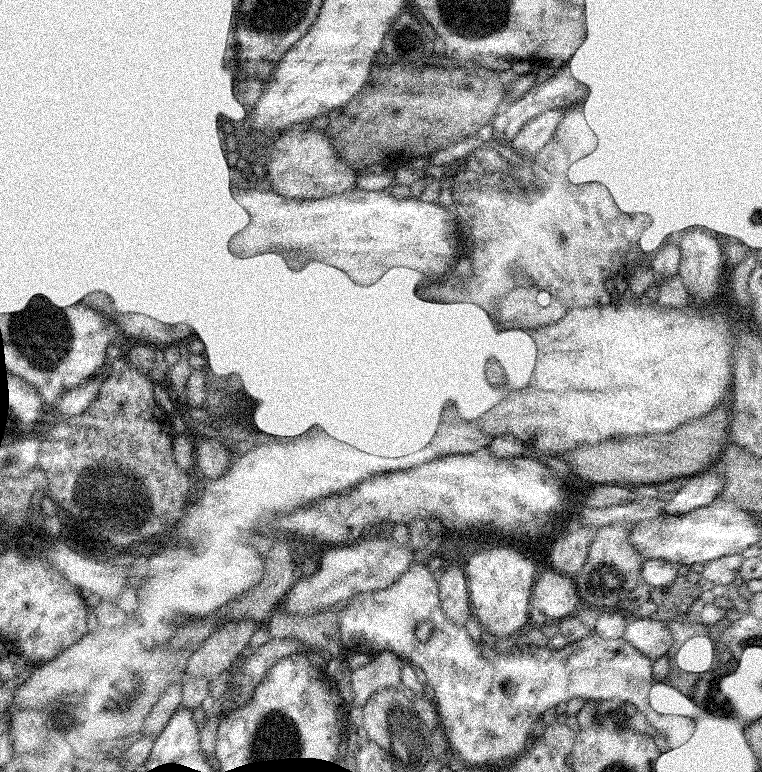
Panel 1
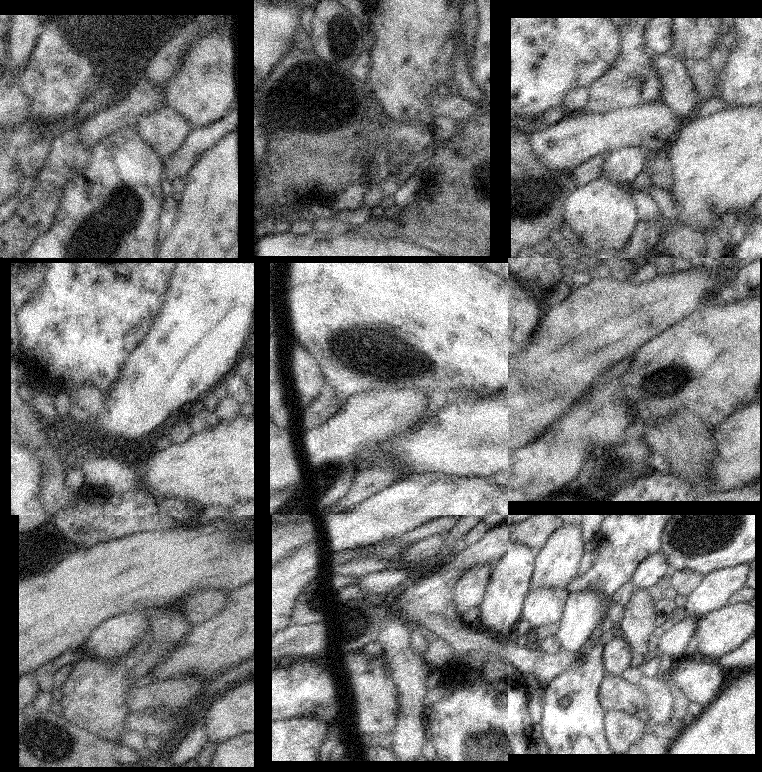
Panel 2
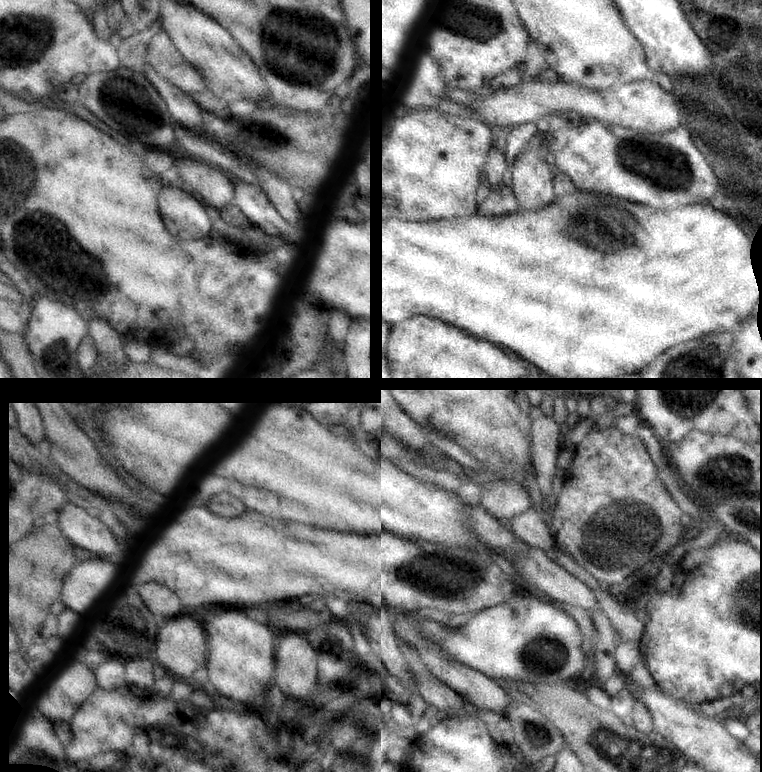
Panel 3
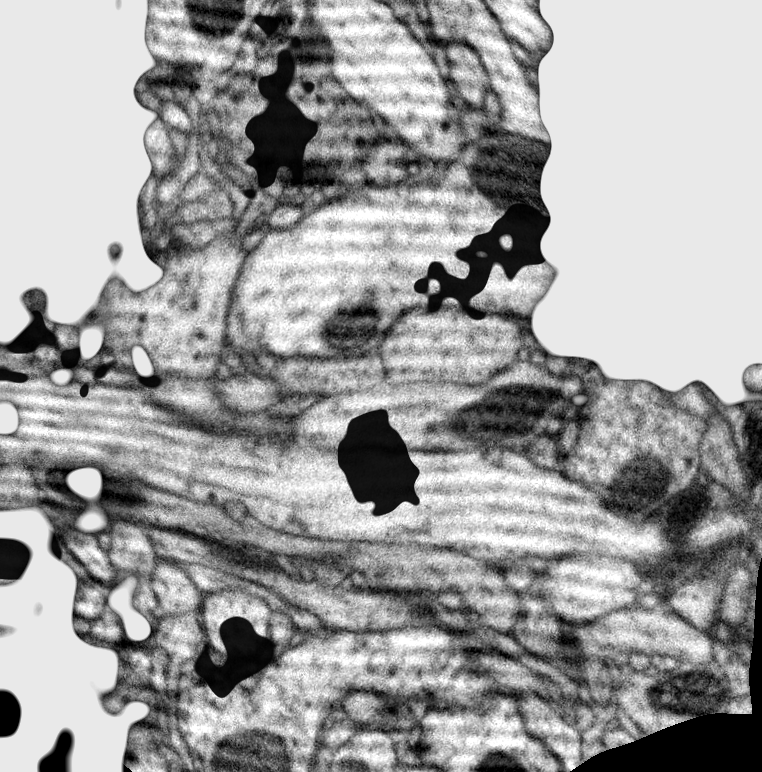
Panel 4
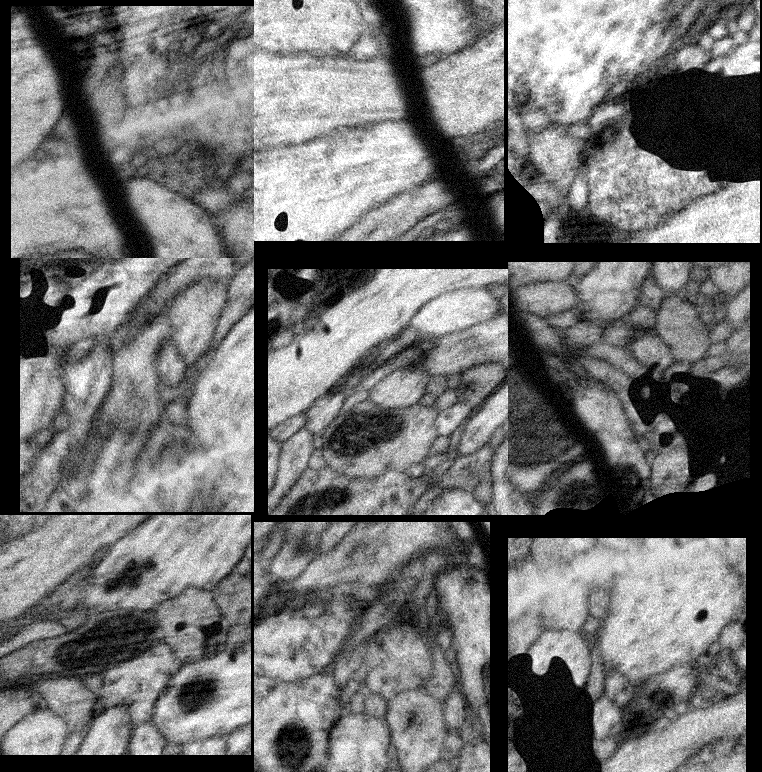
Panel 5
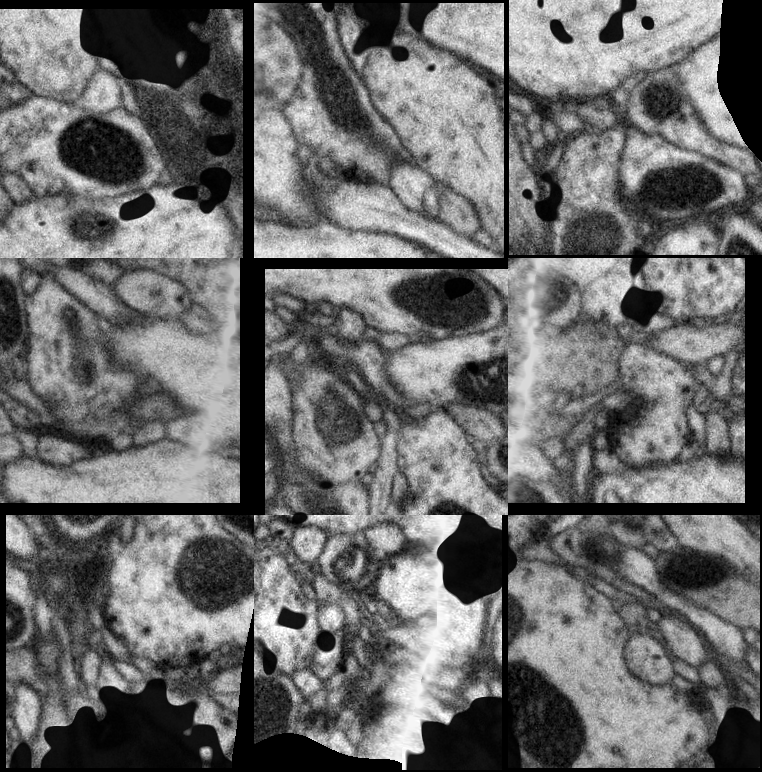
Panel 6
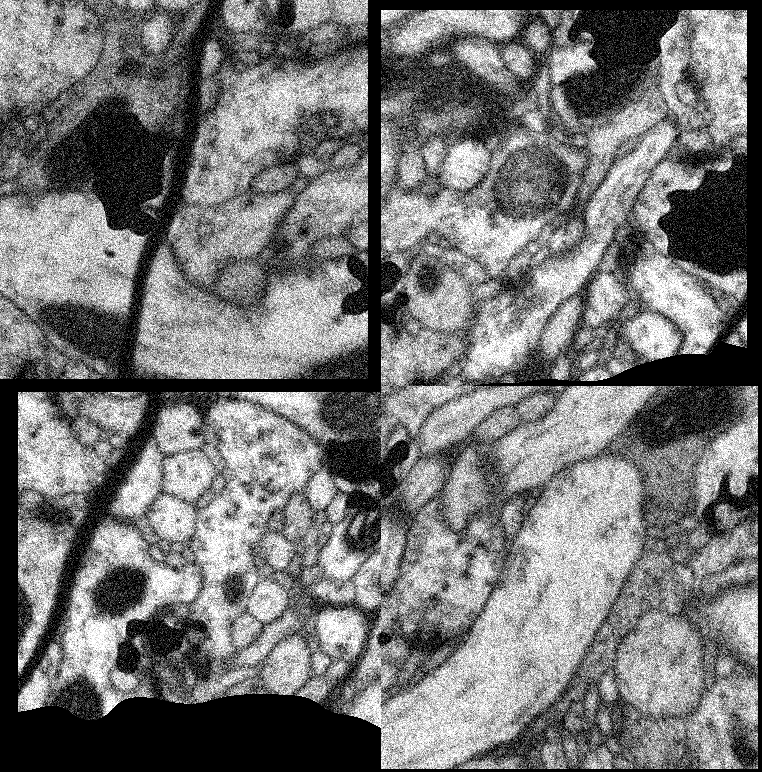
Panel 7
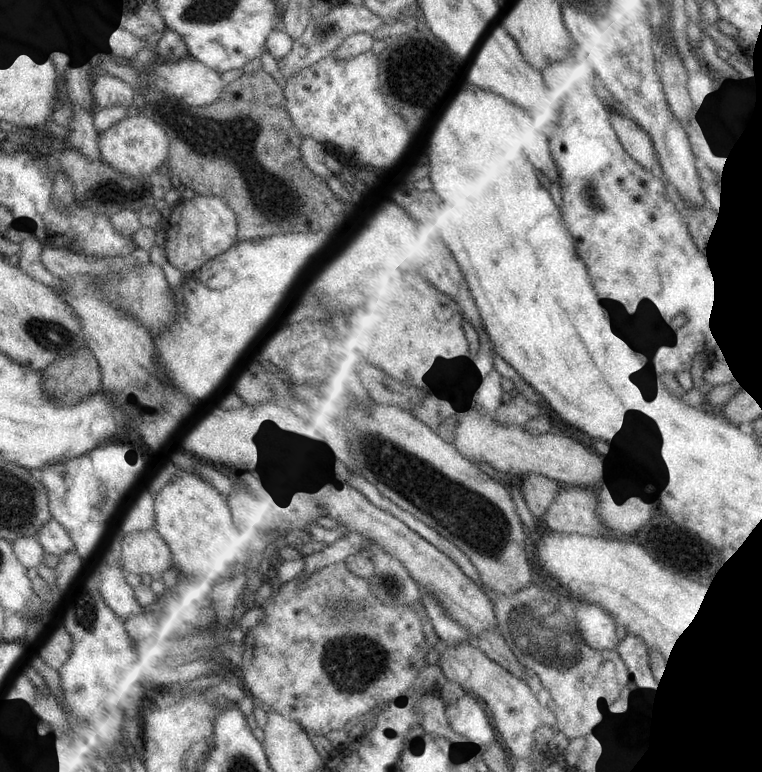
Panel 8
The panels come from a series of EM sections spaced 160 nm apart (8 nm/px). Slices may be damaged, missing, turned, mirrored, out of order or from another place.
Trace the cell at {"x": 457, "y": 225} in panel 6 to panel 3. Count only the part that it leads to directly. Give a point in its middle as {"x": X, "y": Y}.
{"x": 501, "y": 499}

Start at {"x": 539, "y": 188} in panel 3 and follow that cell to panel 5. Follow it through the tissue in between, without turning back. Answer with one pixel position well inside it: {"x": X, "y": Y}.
{"x": 194, "y": 315}

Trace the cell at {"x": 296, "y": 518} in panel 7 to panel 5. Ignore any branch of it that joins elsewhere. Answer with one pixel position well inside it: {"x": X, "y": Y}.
{"x": 679, "y": 325}

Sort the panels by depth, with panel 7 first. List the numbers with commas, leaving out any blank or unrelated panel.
7, 8, 2, 5, 4, 1, 3, 6

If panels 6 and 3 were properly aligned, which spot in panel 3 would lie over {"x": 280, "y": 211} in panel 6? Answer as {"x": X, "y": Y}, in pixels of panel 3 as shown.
{"x": 303, "y": 505}

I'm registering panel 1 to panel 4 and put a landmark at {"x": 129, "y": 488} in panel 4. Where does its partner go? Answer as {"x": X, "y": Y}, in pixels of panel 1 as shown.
{"x": 612, "y": 446}

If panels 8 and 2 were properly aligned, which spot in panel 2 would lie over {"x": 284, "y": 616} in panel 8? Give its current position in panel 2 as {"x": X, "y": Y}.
{"x": 395, "y": 642}

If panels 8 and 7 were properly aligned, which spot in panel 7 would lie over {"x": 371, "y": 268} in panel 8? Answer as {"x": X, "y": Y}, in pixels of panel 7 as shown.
{"x": 704, "y": 642}

